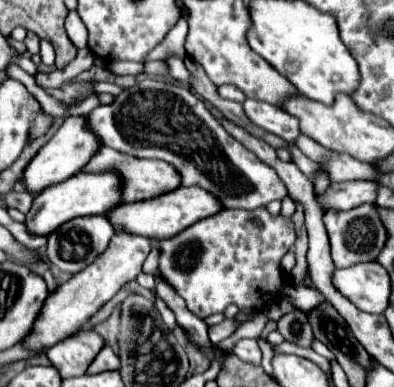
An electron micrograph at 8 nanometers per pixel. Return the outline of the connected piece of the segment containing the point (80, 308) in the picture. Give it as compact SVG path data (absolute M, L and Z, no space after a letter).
M116 231L110 239L108 249L84 271L76 273L68 283L62 283L58 291L48 295L46 305L42 307L42 313L38 315L32 333L24 339L24 345L28 349L50 349L54 343L66 339L72 335L82 323L86 323L104 303L108 303L126 283L136 279L136 275L142 271L142 263L148 257L152 249L152 239L142 235L132 235L126 231Z

